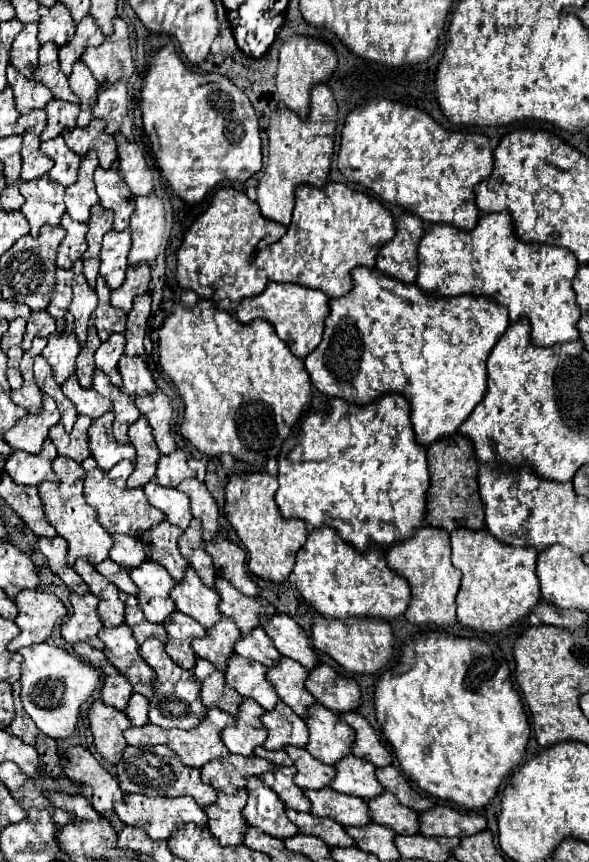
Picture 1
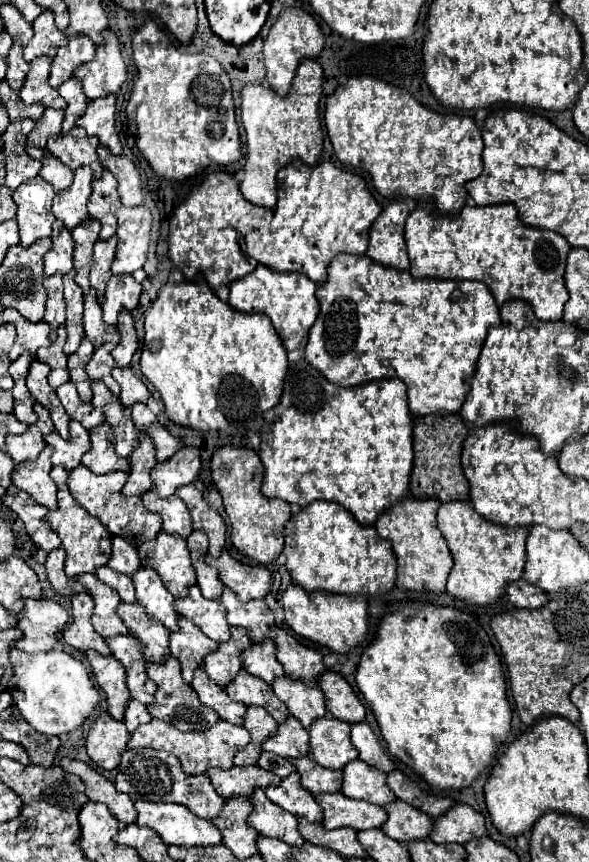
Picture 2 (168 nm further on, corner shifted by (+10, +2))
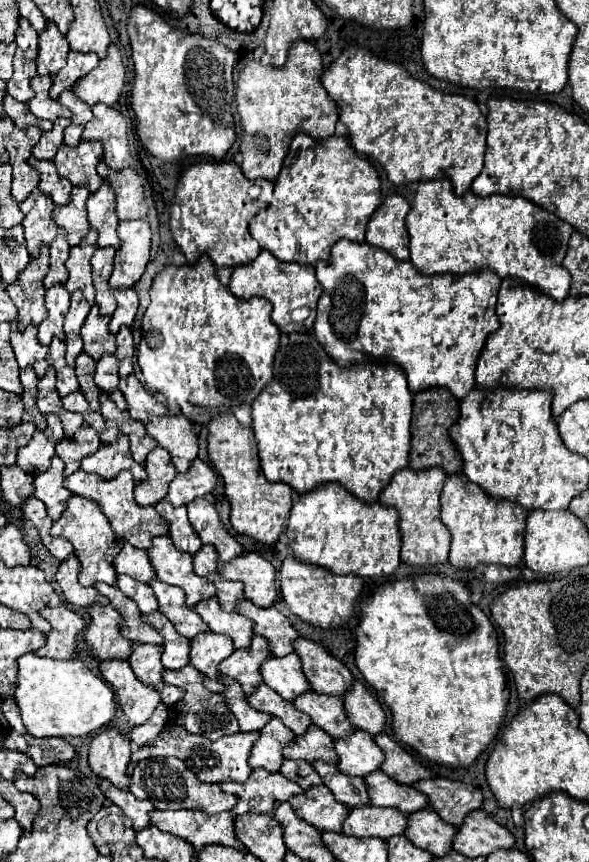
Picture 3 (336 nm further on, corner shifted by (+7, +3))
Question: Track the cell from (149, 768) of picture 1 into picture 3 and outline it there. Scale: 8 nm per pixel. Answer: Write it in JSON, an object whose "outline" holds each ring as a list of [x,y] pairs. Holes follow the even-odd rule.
{"outline":[[[147,758],[147,760],[137,762],[137,766],[131,774],[129,792],[135,798],[151,800],[157,810],[191,808],[191,810],[203,810],[213,816],[213,814],[229,812],[237,804],[237,798],[233,794],[225,794],[219,788],[219,784],[209,784],[209,782],[197,780],[197,776],[189,768],[185,768],[185,764],[179,758]]]}

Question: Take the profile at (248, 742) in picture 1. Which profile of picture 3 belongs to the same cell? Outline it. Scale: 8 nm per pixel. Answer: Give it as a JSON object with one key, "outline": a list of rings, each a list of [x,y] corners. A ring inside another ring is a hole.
{"outline":[[[271,718],[259,732],[261,732],[261,738],[255,742],[249,754],[249,766],[265,768],[269,772],[279,772],[281,760],[283,760],[281,748],[287,742],[291,742],[295,734],[289,732],[289,728],[277,718]]]}

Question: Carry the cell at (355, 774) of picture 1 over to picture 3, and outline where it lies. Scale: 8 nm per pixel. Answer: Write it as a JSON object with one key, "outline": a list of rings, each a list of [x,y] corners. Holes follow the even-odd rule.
{"outline":[[[381,770],[367,774],[363,780],[367,786],[369,802],[373,806],[391,806],[403,814],[411,814],[415,810],[421,810],[423,806],[429,806],[427,798],[421,792],[417,792],[407,784],[395,782]]]}

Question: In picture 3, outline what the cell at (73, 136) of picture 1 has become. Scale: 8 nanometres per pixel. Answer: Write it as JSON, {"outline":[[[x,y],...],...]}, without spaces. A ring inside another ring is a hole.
{"outline":[[[81,140],[79,146],[61,144],[53,162],[57,172],[73,186],[89,186],[89,190],[95,192],[103,184],[103,178],[95,170],[101,158],[101,140]]]}

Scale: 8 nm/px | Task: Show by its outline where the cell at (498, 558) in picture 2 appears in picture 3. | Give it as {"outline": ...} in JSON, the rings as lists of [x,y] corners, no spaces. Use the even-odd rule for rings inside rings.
{"outline":[[[449,476],[445,480],[441,522],[449,528],[453,538],[449,564],[455,570],[475,570],[479,564],[497,564],[507,568],[517,566],[523,558],[525,520],[527,514],[523,508],[515,508],[515,504],[507,500],[493,500],[467,476]]]}

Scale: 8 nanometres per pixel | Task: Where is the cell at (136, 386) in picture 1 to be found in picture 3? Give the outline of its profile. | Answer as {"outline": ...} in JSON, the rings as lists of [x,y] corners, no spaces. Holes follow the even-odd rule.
{"outline":[[[133,374],[119,382],[119,390],[123,392],[123,396],[127,400],[131,418],[145,422],[147,414],[167,414],[165,404],[157,402],[157,398],[153,394],[149,394]]]}

